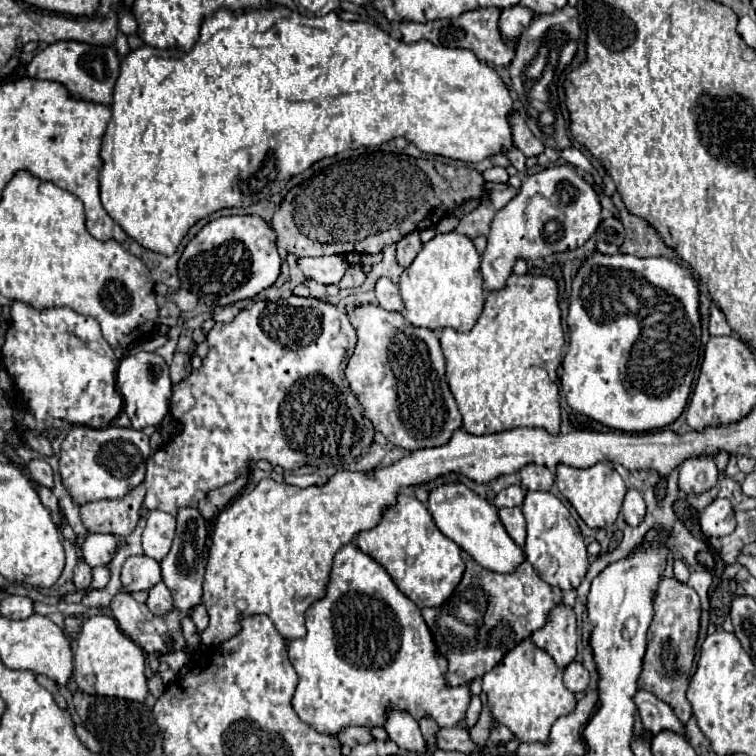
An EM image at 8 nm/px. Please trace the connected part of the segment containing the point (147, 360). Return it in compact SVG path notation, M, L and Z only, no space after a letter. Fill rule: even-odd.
M139 352L125 356L117 370L117 390L123 396L123 412L131 420L131 428L143 430L147 426L159 426L169 412L171 400L171 380L169 366L165 360L153 352Z

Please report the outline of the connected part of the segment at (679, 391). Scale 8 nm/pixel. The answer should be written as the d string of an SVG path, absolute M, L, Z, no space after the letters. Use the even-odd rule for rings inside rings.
M595 254L593 258L585 260L583 266L579 268L579 272L573 278L573 288L571 288L571 304L569 304L569 316L567 316L567 324L571 328L569 332L569 350L563 358L563 374L561 374L561 388L565 392L567 404L579 412L589 416L595 422L601 422L613 430L621 430L621 432L631 432L631 434L641 434L641 432L651 432L657 428L665 428L669 424L673 424L689 398L691 392L691 384L693 384L693 376L695 376L695 368L699 364L699 346L701 346L701 320L699 320L699 302L697 302L697 284L691 278L689 270L679 266L673 260L667 258L635 258L629 254L613 254L613 256L605 256L605 254Z

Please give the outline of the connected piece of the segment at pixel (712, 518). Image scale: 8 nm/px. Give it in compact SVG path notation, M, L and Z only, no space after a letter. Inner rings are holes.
M715 498L699 516L699 524L705 536L721 538L735 530L735 516L731 502L725 498Z

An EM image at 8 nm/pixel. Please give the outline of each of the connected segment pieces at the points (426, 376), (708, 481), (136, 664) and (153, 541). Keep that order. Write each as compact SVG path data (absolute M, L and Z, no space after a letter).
M373 304L357 306L349 312L349 320L357 330L359 340L345 368L345 376L375 430L381 432L393 446L401 446L411 452L443 446L449 442L453 432L461 428L461 414L445 380L445 358L439 348L437 334L429 328L417 328L409 324L399 312L387 312Z
M711 456L685 460L679 468L679 490L687 496L699 496L717 484L717 468Z
M105 614L91 616L83 622L77 638L73 680L79 686L79 690L85 694L101 694L101 696L115 696L115 698L129 698L133 702L143 702L147 696L143 650L117 628L113 618Z
M151 510L147 526L143 530L143 554L161 562L175 538L175 518L163 510Z

